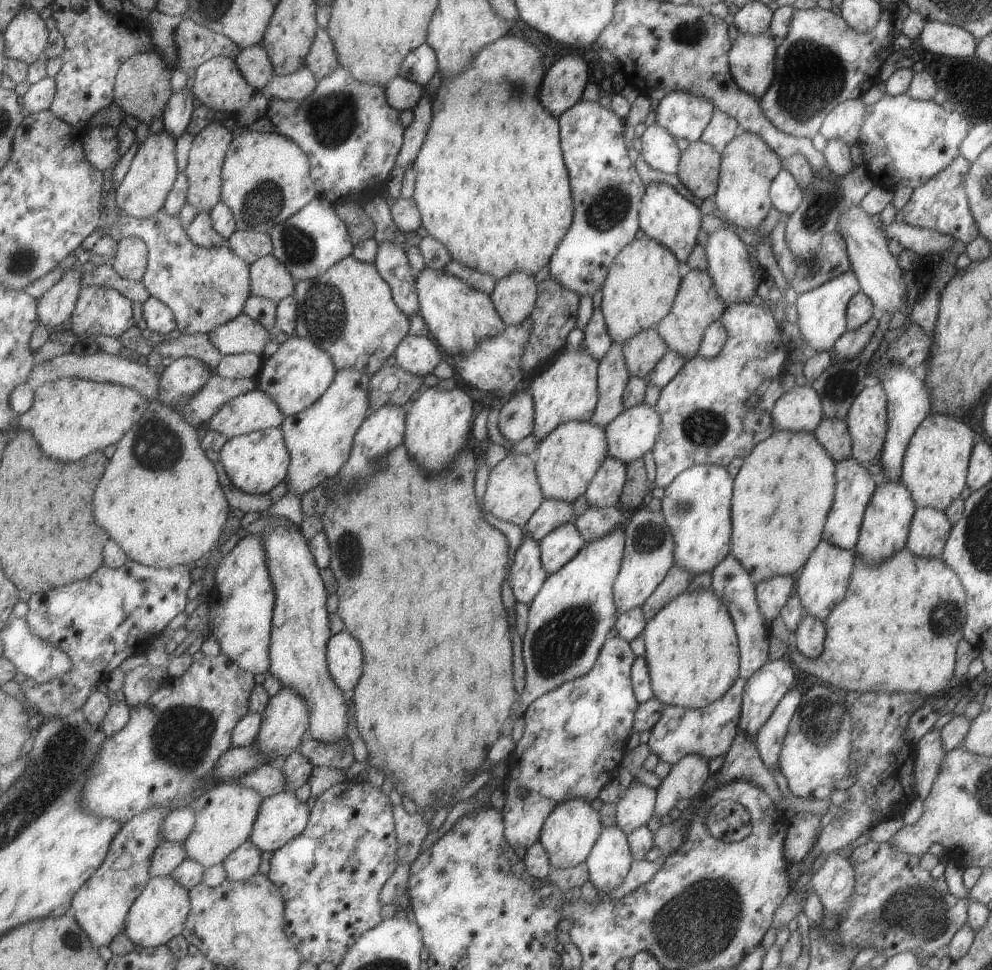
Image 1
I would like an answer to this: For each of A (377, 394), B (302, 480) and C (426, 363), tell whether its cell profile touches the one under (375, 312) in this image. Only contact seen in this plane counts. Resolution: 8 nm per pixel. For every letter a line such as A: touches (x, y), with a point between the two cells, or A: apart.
A: touches (377, 371)
B: touches (354, 369)
C: touches (399, 341)

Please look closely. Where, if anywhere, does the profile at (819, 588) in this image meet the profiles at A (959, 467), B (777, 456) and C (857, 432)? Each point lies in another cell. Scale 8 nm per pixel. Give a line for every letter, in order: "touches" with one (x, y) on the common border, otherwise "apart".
A: apart
B: touches (810, 552)
C: apart

